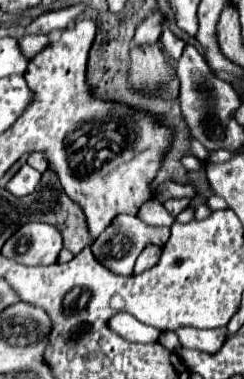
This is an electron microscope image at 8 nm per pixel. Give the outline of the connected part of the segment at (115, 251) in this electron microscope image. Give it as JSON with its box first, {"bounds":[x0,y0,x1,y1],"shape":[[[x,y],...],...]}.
{"bounds":[91,215,169,273],"shape":[[[119,215],[113,219],[113,223],[95,239],[95,243],[91,245],[93,255],[99,263],[103,263],[107,269],[111,269],[113,273],[133,273],[135,261],[141,255],[141,251],[147,245],[157,245],[163,247],[169,239],[169,231],[161,231],[161,227],[155,225],[147,225],[141,219],[133,217],[133,215]]]}

